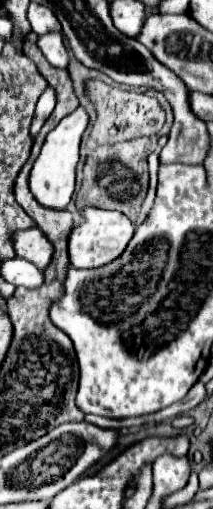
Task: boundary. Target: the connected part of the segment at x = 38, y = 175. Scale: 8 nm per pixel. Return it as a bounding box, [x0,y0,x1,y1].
[30,107,88,211]

